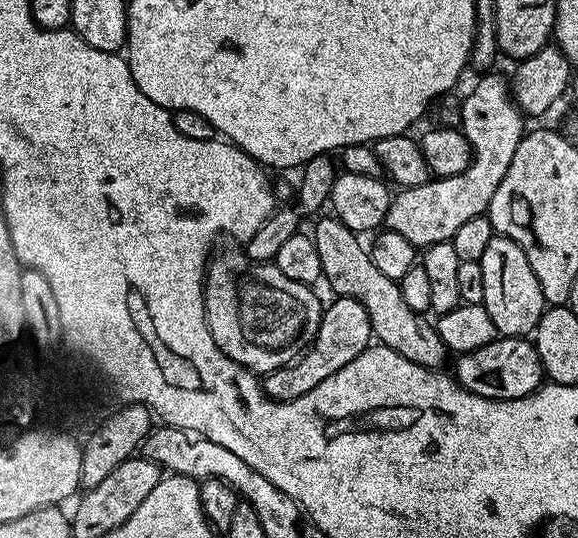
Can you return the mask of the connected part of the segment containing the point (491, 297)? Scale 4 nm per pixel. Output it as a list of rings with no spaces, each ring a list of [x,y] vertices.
[[[495,233],[480,262],[484,269],[482,306],[488,309],[488,317],[492,317],[492,325],[496,325],[499,336],[529,336],[537,329],[548,304],[540,289],[540,281],[536,281],[536,273],[532,273],[532,265],[528,265],[528,257],[524,257],[524,249],[520,249],[516,241]]]

